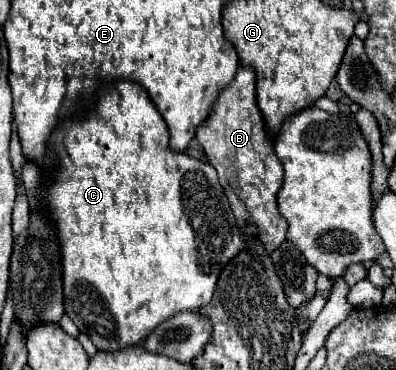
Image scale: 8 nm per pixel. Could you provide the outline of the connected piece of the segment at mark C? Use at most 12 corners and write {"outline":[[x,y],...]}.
{"outline":[[131,81],[23,163],[99,351],[197,311],[245,249],[213,165]]}

